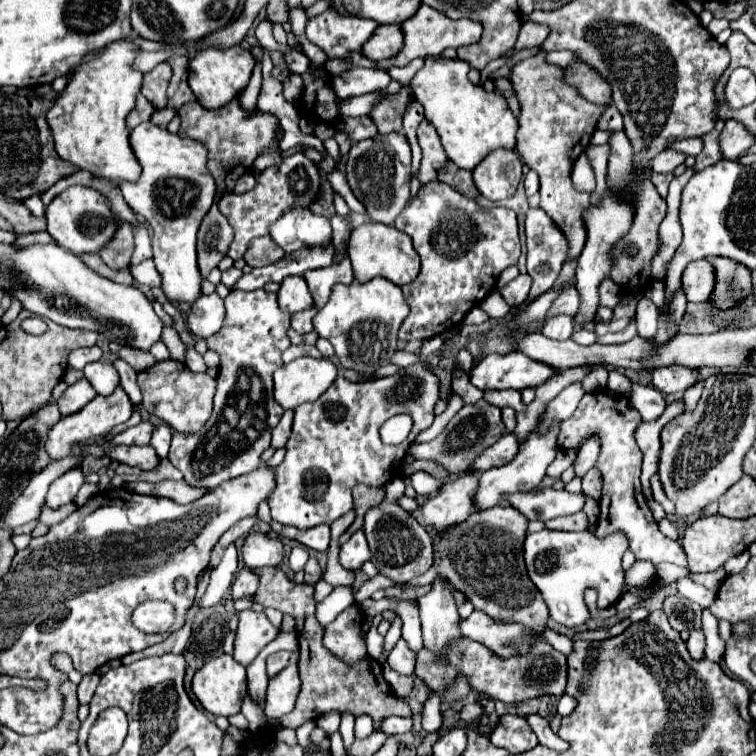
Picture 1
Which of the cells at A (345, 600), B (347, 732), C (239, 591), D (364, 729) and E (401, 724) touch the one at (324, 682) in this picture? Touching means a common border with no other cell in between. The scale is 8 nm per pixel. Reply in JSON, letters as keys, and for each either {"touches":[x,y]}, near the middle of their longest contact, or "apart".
{"A":{"touches":[316,617]},"B":{"touches":[349,712]},"C":{"touches":[258,581]},"D":{"touches":[368,715]},"E":{"touches":[393,715]}}

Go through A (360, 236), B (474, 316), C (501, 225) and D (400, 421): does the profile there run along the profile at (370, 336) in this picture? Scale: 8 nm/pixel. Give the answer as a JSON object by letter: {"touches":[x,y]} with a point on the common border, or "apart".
{"A":{"touches":[383,278]},"B":"apart","C":{"touches":[405,317]},"D":"apart"}

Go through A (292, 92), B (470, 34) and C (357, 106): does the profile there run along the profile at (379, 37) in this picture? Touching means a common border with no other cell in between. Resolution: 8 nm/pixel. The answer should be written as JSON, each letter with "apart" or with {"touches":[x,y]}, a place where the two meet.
{"A":"apart","B":{"touches":[400,50]},"C":"apart"}

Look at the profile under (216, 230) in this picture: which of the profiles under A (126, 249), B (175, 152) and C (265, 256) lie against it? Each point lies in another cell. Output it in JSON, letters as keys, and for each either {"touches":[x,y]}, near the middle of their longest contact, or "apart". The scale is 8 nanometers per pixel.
{"A":"apart","B":{"touches":[196,241]},"C":"apart"}

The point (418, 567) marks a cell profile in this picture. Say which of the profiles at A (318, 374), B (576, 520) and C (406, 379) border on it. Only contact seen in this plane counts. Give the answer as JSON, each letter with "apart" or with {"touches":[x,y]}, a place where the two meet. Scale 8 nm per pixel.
{"A":"apart","B":"apart","C":{"touches":[391,479]}}

